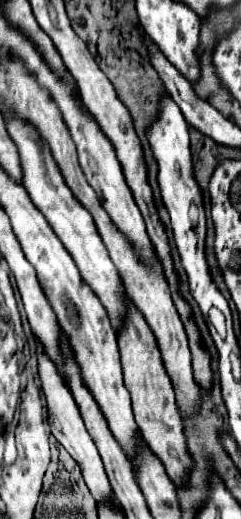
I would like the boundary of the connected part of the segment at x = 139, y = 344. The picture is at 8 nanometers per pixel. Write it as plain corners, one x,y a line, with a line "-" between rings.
127,300
127,308
131,308
131,320
127,320
127,328
123,328
123,336
117,334
117,344
119,344
119,354
121,354
121,366
123,366
123,380
133,402
135,422
145,442
149,444
149,448
163,462
169,478
173,482
179,482
183,474
191,468
191,458
187,454
181,414
175,404
173,386
163,368
161,352
159,352
159,346
155,344
155,334
151,334
151,328
147,328
147,322
143,320
143,316
135,312
135,306
131,304
131,300

